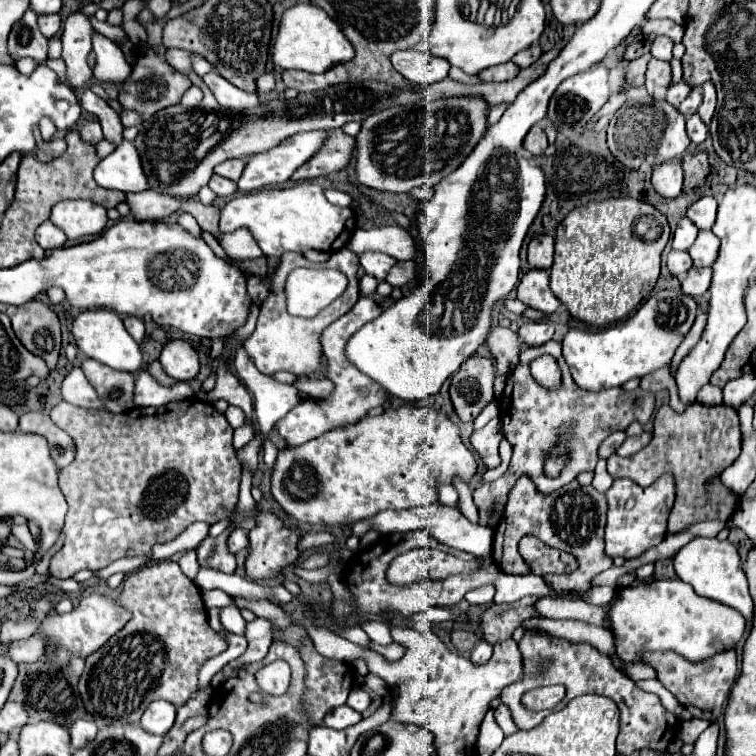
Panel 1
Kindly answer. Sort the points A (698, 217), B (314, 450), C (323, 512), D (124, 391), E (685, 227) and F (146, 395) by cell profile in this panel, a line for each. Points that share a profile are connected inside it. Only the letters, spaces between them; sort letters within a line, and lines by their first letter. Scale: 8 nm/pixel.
A
B C
D
E
F

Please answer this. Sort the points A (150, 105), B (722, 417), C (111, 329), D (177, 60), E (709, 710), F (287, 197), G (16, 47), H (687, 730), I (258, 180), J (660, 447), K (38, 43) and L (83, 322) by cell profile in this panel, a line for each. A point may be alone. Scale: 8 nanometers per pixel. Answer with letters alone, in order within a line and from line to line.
A
B J
C L
D
E
F
G K
H
I

